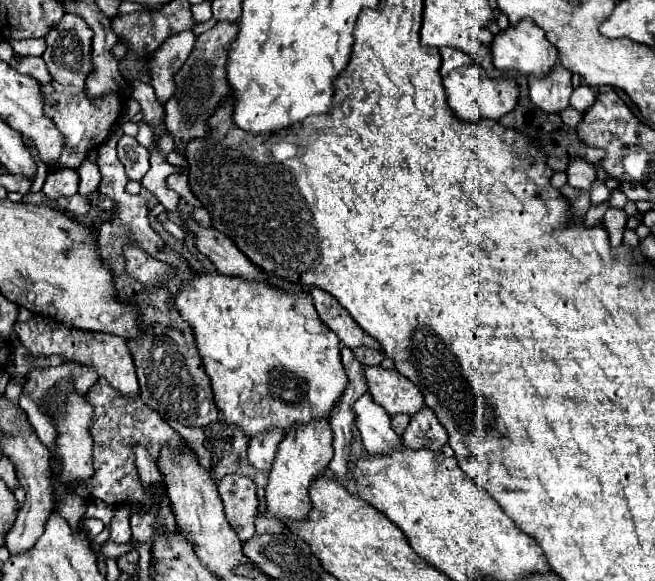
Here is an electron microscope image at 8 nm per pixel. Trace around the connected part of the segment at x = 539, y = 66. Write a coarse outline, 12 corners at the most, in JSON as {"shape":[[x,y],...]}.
{"shape":[[532,20],[500,30],[492,44],[498,70],[546,74],[558,50]]}

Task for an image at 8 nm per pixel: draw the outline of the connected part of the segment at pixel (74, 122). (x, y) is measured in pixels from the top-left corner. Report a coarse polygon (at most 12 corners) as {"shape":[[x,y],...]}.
{"shape":[[64,14],[46,34],[44,114],[78,168],[112,134],[126,96],[86,96],[92,30]]}

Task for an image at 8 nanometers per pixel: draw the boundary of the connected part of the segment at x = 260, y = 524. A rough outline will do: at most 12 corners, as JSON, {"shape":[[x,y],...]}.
{"shape":[[272,516],[256,518],[256,534],[280,534],[284,524]]}

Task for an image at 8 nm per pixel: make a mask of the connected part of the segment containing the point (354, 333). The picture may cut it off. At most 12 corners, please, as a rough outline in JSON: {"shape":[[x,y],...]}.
{"shape":[[312,288],[314,306],[344,346],[380,350],[332,294]]}

